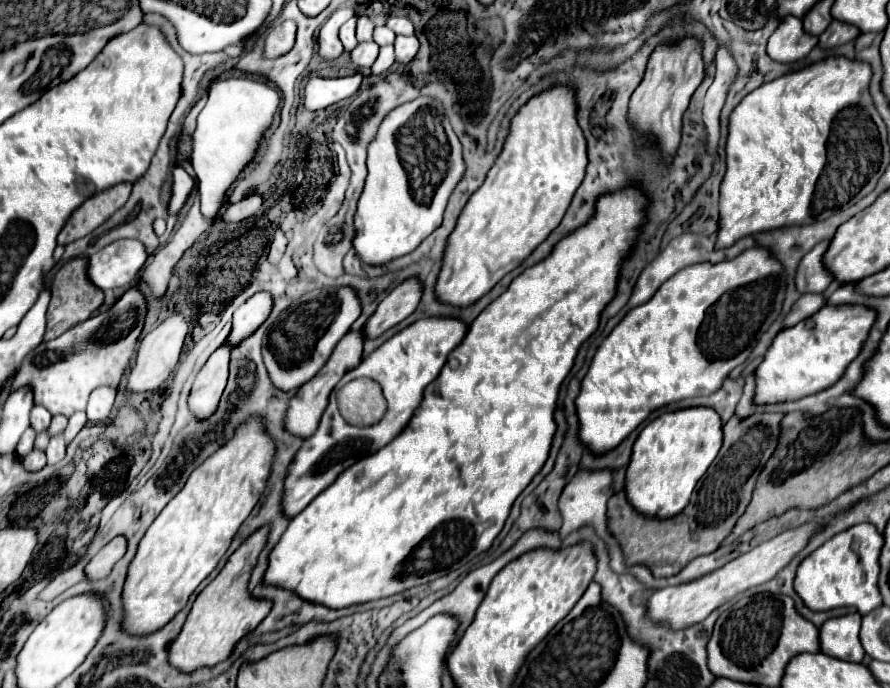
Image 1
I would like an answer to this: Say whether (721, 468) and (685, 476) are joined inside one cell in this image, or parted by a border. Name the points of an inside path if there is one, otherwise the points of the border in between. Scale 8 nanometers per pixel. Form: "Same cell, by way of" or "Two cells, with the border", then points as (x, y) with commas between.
Two cells, with the border (647, 515), (667, 519), (672, 518), (685, 509), (685, 506), (690, 502), (697, 482), (705, 475), (705, 472), (707, 472), (721, 449), (724, 423)

